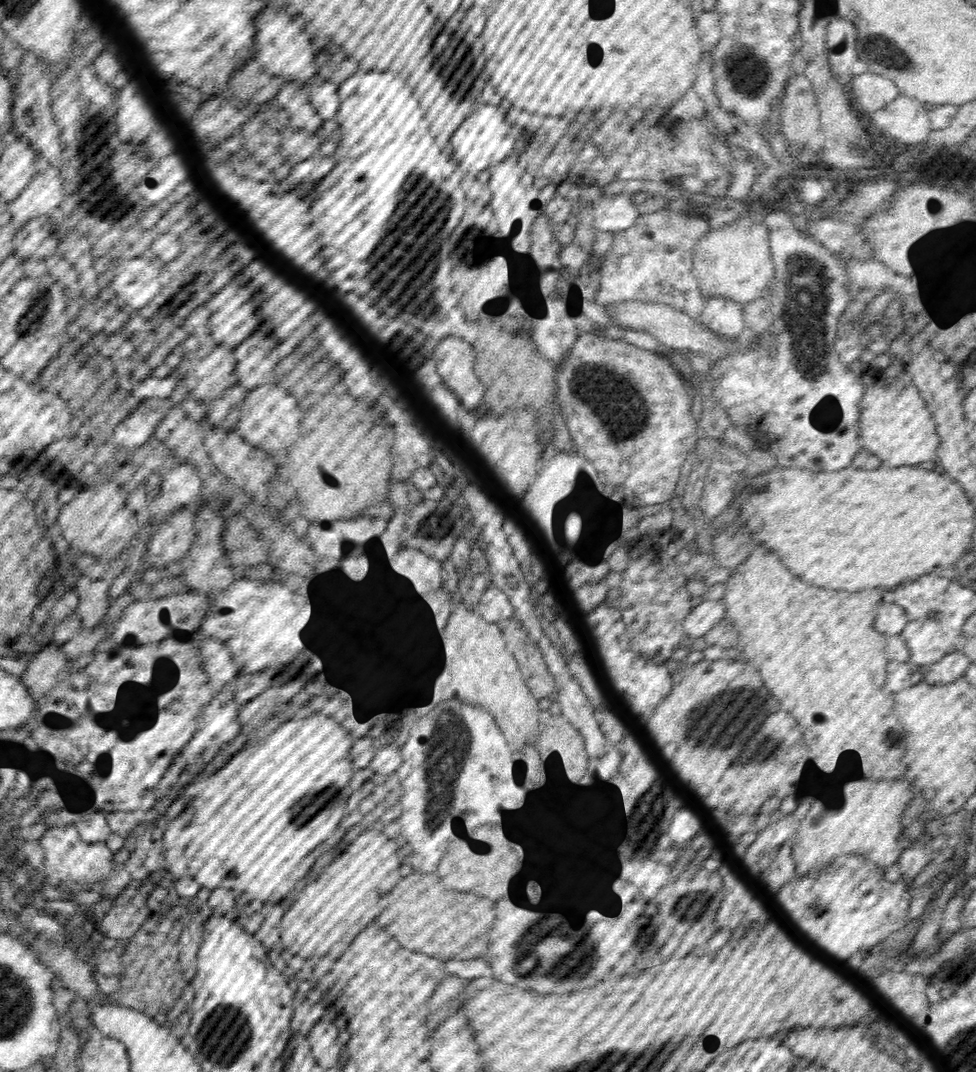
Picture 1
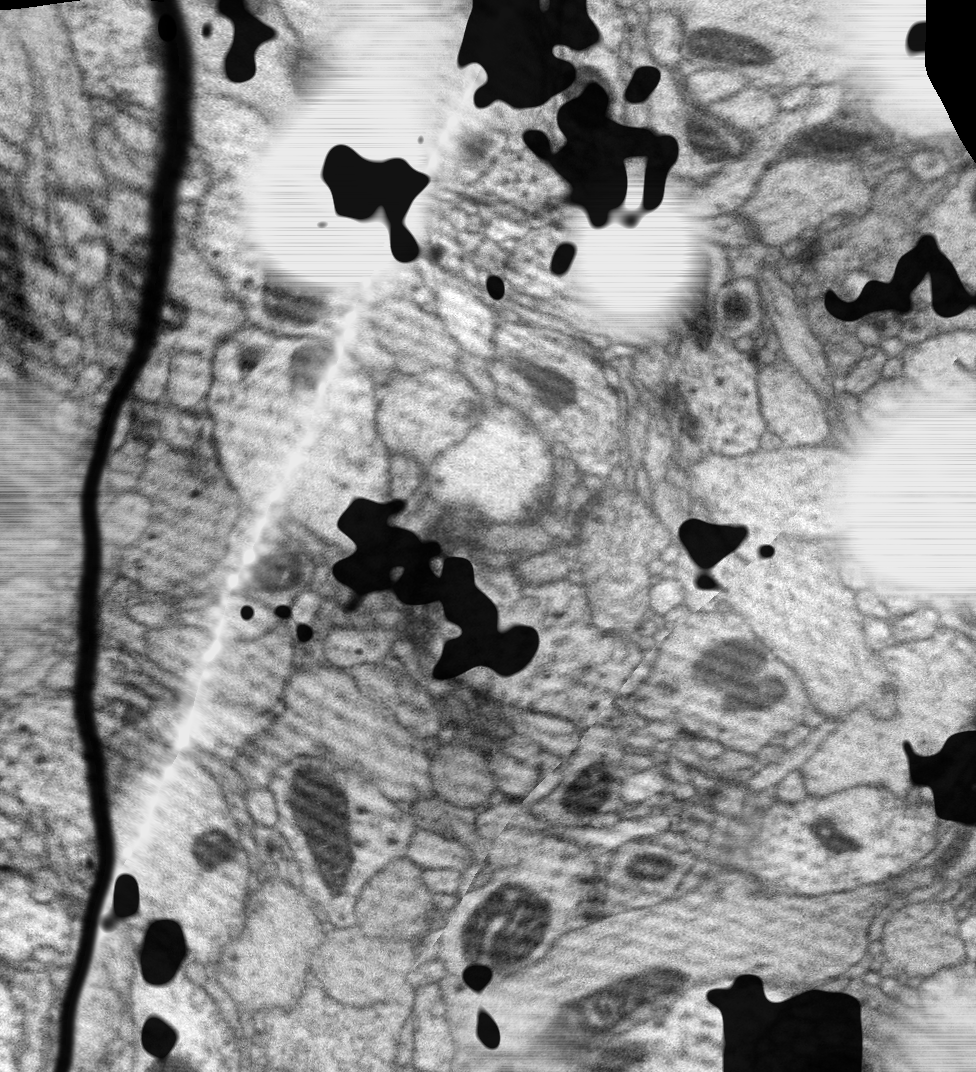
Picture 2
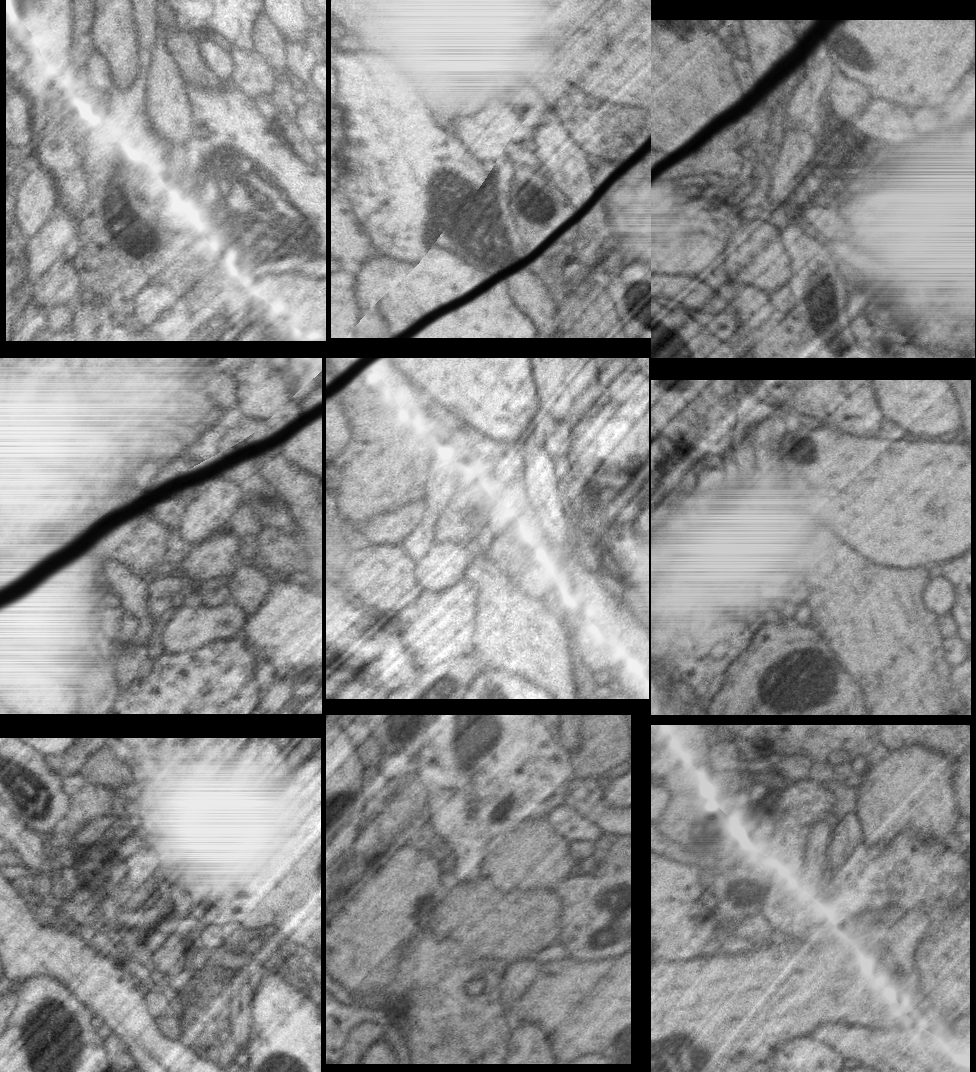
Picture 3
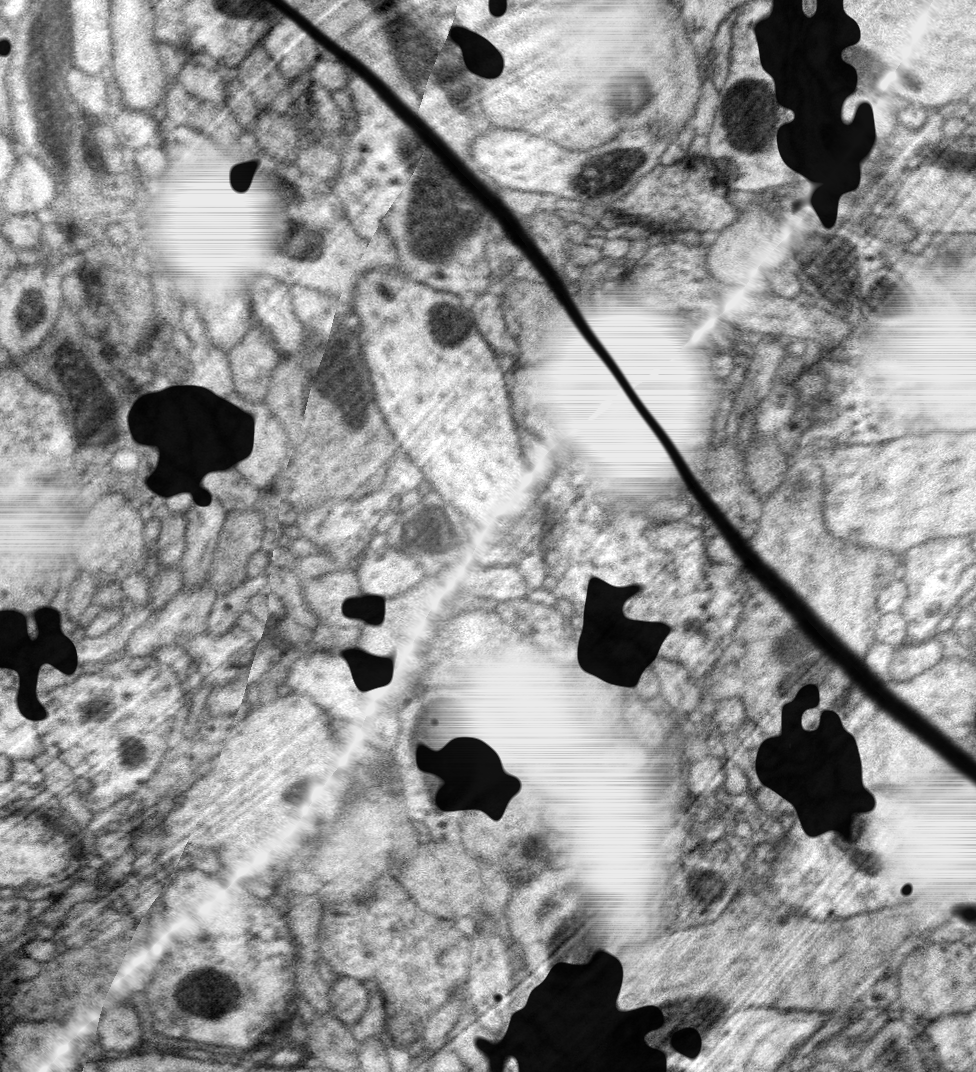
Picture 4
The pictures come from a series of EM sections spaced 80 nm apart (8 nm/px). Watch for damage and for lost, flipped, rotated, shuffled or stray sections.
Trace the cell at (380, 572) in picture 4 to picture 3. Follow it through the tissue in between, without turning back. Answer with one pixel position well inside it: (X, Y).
(441, 565)

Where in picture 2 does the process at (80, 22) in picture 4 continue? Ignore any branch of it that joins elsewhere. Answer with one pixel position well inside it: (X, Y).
(9, 71)

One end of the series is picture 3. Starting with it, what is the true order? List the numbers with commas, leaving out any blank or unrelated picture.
3, 1, 2, 4

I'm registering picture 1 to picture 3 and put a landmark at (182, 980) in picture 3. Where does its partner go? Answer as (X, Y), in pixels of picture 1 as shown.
(134, 945)

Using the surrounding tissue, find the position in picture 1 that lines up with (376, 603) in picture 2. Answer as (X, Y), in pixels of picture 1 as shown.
(520, 566)

